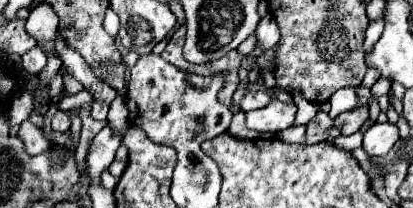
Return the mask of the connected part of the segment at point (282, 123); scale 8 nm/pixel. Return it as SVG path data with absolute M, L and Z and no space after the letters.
M273 99L267 107L247 113L247 127L259 133L265 133L265 131L279 133L283 129L293 127L295 115L297 115L295 103L281 103Z

